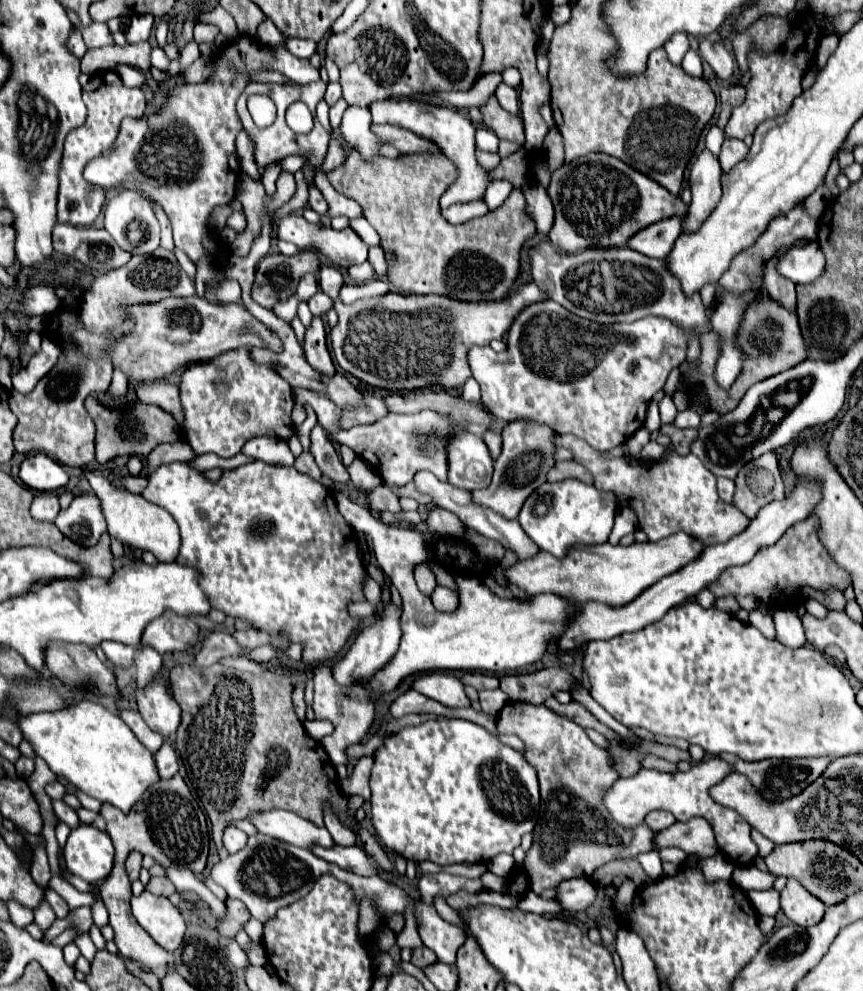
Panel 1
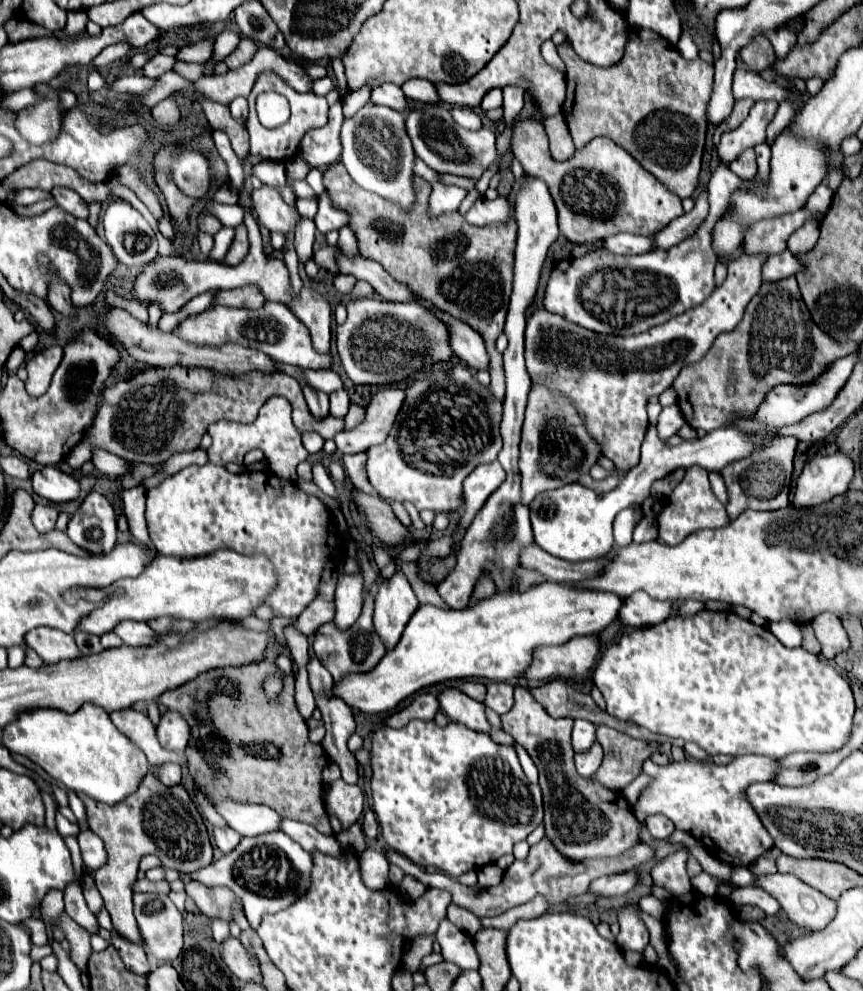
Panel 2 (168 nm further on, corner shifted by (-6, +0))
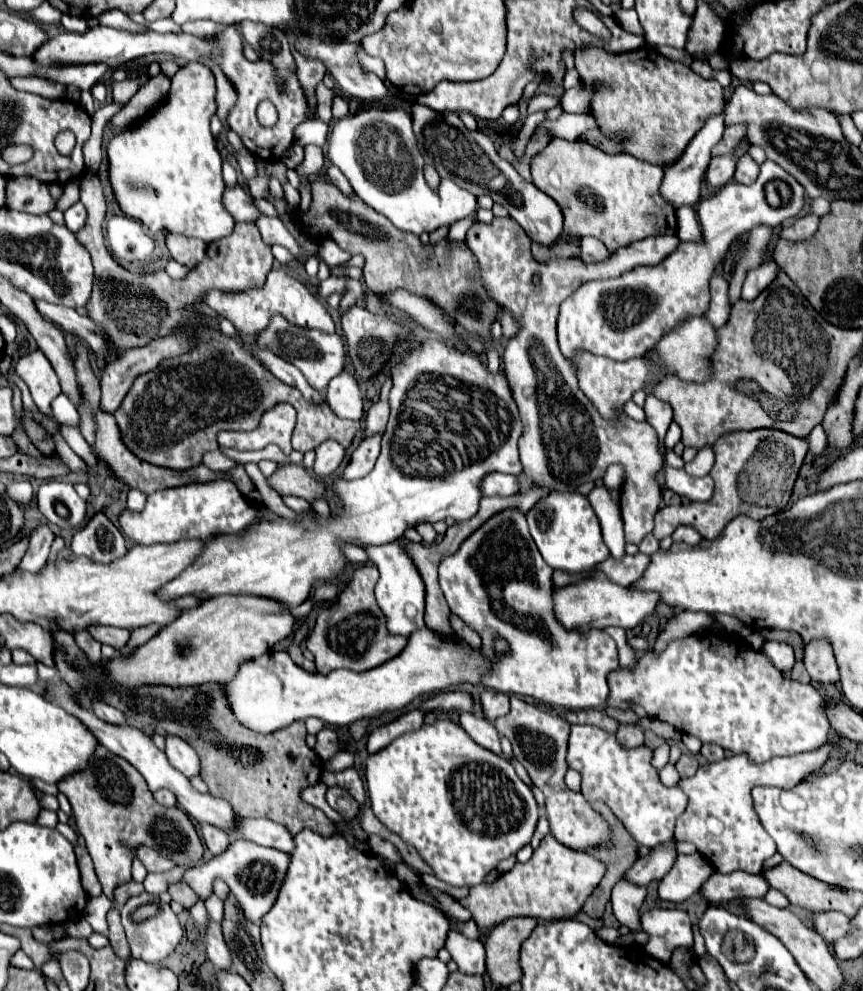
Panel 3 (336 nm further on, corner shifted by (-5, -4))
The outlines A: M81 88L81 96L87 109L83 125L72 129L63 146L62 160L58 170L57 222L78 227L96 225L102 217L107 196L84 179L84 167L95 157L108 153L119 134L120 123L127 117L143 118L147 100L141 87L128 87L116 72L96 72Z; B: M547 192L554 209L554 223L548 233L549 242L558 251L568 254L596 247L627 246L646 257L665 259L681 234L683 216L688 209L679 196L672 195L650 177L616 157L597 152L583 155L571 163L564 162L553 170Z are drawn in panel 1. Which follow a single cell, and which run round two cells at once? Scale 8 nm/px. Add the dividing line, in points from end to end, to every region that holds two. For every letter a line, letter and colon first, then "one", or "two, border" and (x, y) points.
A: one
B: two, border (682, 216), (673, 215), (652, 222), (638, 230), (625, 243), (626, 245)

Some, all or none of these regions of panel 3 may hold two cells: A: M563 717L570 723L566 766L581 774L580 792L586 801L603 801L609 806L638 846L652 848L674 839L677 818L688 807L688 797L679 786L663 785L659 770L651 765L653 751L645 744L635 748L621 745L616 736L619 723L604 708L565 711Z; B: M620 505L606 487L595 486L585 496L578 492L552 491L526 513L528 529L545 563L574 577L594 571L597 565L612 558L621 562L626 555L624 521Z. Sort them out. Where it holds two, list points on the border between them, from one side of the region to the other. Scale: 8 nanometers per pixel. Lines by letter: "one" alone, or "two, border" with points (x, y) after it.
A: two, border (570, 724), (591, 724), (615, 733)
B: two, border (586, 496), (590, 507), (598, 519), (602, 540), (609, 551), (610, 557)

